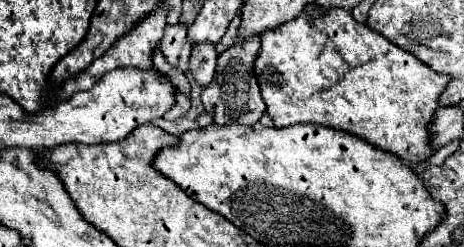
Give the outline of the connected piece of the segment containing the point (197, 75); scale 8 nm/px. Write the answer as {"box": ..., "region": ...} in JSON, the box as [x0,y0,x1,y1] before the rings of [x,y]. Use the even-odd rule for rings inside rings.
{"box":[189,42,217,90],"region":[[[205,42],[205,46],[193,46],[191,58],[189,58],[189,72],[193,74],[193,78],[197,80],[201,90],[205,90],[209,86],[209,82],[213,80],[215,62],[217,62],[215,46],[209,46],[207,42]]]}

